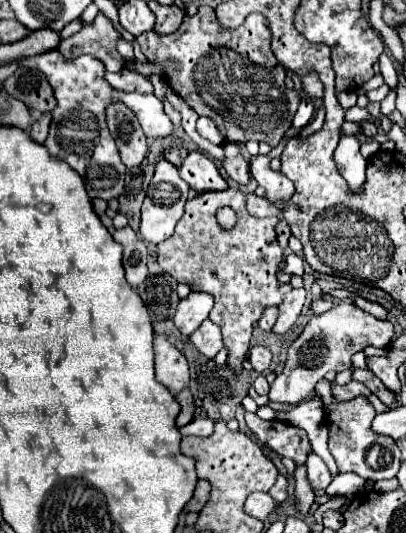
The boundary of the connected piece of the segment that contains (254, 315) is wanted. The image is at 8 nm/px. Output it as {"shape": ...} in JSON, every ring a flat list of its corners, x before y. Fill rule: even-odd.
{"shape":[[228,188,222,192,202,192,196,198,186,202,186,212,176,224,176,230,172,238,158,244,158,264,164,272,168,272,176,282,188,284,192,290,208,292,216,298,216,304,210,312,210,320,216,322,222,328,224,346,230,350,228,366,234,372,242,370,242,360,250,350,250,338,252,338,252,326,260,318,264,306,276,306,282,296,290,290,288,284,280,284,276,278,278,264,284,258,282,248,276,242,276,226,278,218,254,218,244,208,244,194,236,188],[222,206,230,206,238,212,238,224,232,230,222,230,216,222,216,210]]}

